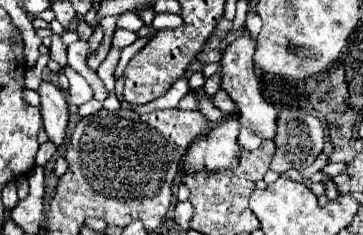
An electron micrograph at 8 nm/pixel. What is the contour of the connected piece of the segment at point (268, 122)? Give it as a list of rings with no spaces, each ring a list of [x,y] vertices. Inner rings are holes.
[[[245,32],[245,36],[241,36],[239,40],[235,40],[225,52],[223,52],[223,90],[235,100],[241,118],[239,118],[239,144],[245,150],[255,150],[261,146],[261,142],[265,140],[273,140],[277,130],[278,109],[262,96],[261,84],[257,76],[255,76],[255,66],[253,66],[253,50],[255,50],[255,42],[249,38],[249,32]]]

